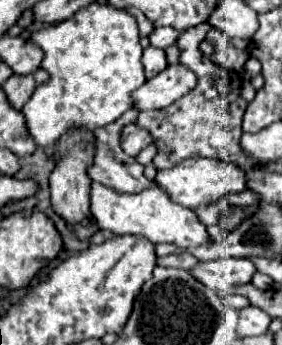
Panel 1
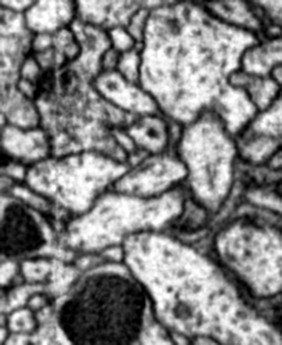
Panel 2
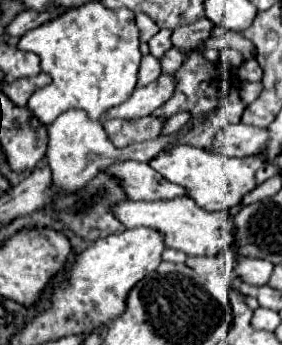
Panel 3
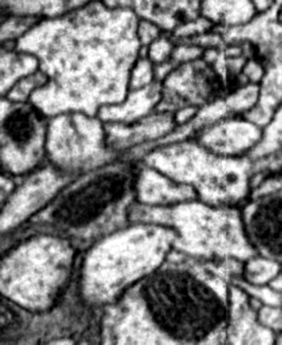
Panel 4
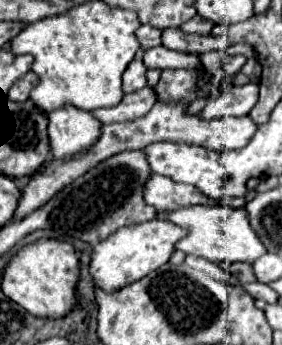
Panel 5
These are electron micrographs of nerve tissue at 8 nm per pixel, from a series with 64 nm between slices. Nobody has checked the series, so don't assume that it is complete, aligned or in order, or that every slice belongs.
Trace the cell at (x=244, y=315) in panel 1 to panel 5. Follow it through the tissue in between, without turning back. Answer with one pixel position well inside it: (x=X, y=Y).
(x=280, y=319)

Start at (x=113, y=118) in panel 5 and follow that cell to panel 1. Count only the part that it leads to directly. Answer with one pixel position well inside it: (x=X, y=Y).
(x=169, y=87)

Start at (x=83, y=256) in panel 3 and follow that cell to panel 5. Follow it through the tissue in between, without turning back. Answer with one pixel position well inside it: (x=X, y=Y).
(x=134, y=252)

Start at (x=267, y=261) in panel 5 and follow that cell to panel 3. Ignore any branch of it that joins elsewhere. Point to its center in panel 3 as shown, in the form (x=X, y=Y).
(x=257, y=272)

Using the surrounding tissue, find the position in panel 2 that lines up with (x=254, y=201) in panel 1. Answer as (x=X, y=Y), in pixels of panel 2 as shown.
(x=27, y=201)

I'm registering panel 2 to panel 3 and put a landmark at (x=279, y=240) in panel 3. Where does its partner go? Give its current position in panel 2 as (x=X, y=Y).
(x=2, y=240)

